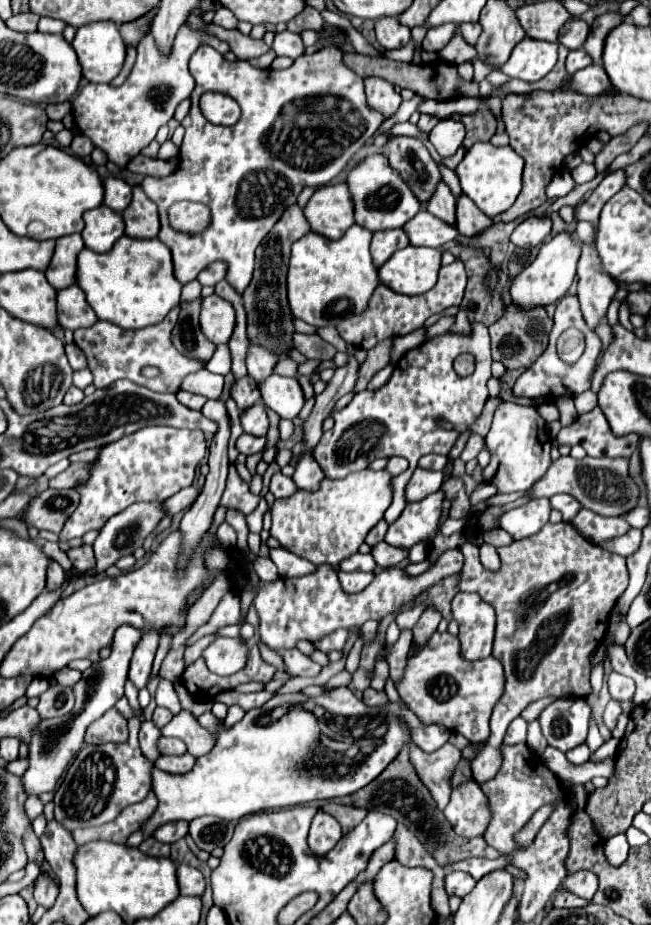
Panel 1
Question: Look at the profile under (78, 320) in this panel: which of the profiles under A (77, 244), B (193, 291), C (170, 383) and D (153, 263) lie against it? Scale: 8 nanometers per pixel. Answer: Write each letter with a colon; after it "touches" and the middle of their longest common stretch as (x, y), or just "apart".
A: touches (66, 287)
B: apart
C: touches (86, 327)
D: touches (86, 300)

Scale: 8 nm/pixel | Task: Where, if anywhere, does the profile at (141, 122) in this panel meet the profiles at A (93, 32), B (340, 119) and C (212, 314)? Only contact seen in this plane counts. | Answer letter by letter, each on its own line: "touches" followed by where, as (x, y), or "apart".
A: touches (100, 83)
B: touches (190, 59)
C: apart

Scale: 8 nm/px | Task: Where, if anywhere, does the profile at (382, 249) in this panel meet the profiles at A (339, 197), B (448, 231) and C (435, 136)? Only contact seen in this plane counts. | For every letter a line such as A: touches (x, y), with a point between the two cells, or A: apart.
A: apart
B: touches (406, 235)
C: apart

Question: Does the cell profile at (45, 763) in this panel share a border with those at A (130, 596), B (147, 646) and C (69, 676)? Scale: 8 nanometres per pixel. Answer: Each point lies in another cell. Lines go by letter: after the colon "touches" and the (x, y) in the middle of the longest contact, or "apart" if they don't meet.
A: touches (121, 625)
B: touches (132, 654)
C: touches (78, 680)

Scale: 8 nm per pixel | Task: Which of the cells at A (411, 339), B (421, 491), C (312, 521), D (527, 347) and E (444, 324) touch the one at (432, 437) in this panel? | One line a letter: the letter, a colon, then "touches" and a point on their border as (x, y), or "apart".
A: touches (408, 351)
B: touches (407, 483)
C: touches (392, 497)
D: touches (490, 343)
E: touches (434, 336)

